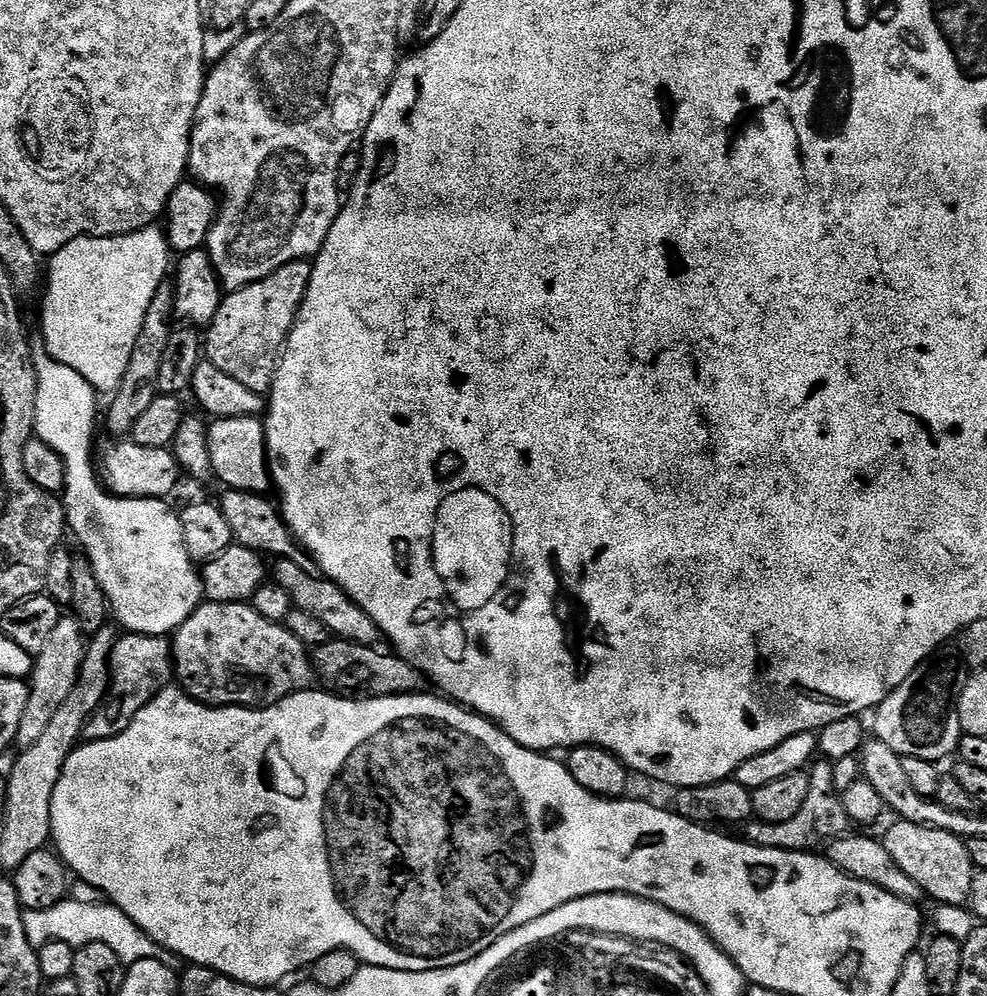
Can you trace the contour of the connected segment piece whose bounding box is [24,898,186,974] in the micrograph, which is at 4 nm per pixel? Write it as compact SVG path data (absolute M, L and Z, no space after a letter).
M66 898L58 902L58 906L50 906L50 910L27 910L24 914L26 938L30 938L30 946L37 950L46 946L49 941L68 943L74 949L90 942L103 942L122 958L124 965L142 962L143 960L157 960L162 966L170 966L172 971L183 973L186 964L178 954L169 948L162 947L158 942L151 940L121 908L111 902L95 904L92 900L72 900Z

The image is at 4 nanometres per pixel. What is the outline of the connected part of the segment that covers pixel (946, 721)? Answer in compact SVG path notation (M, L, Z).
M948 650L937 651L927 660L923 660L914 670L914 674L910 674L910 678L906 678L906 682L902 682L902 686L895 688L880 703L879 708L875 709L875 739L886 742L886 746L890 746L890 750L897 752L900 757L913 756L923 760L941 762L940 760L946 759L951 752L953 755L960 747L962 733L958 722L958 698L962 694L962 686L968 681L969 673L966 671L964 661L955 651L944 651Z

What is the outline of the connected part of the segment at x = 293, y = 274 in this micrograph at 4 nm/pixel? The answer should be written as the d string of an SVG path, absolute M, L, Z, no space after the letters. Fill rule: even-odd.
M295 260L258 282L229 291L221 299L218 314L214 314L203 337L207 360L230 374L230 378L242 382L246 390L271 393L276 367L296 324L311 273L312 264L308 260Z

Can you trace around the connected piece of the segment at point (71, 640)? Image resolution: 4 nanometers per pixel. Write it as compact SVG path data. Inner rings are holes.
M71 614L61 615L58 626L54 626L46 646L42 646L42 650L32 661L32 674L28 684L29 700L26 702L25 714L22 715L21 726L18 727L14 743L17 749L23 750L34 746L34 742L38 742L38 738L42 738L42 734L49 728L54 714L58 714L66 698L70 698L78 682L85 647L86 633L76 621L76 617Z

